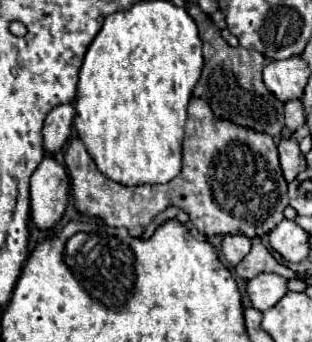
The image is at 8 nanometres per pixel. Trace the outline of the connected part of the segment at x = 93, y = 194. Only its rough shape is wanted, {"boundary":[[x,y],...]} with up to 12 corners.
{"boundary":[[191,99],[183,169],[107,179],[81,139],[65,165],[79,213],[141,237],[165,207],[205,235],[263,237],[287,203],[271,135]]}

